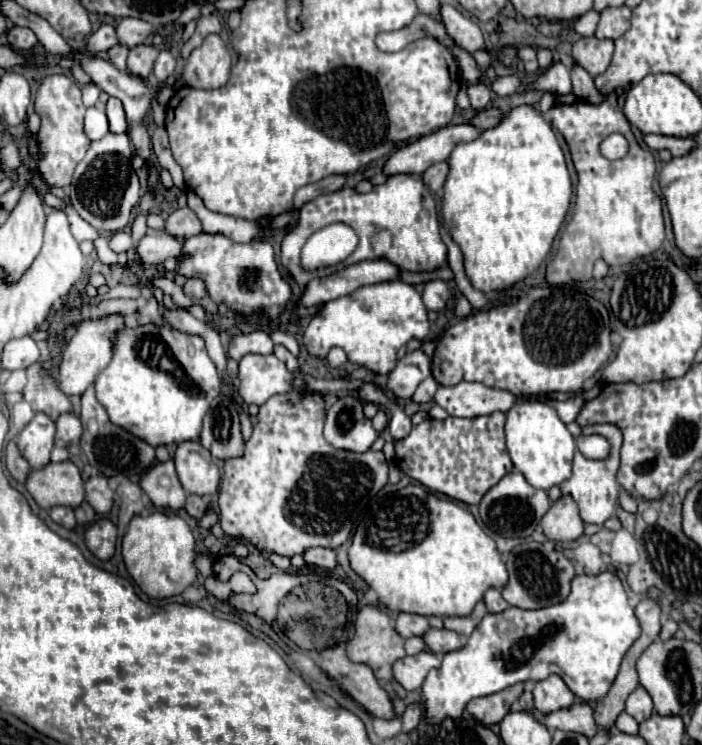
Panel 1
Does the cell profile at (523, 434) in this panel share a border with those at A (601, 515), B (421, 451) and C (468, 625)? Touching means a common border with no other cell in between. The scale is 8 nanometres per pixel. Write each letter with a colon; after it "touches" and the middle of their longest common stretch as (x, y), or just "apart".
A: touches (570, 470)
B: touches (505, 442)
C: apart

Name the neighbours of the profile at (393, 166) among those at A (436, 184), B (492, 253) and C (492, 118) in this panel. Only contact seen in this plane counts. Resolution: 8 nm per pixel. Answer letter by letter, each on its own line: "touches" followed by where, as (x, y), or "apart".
A: touches (432, 165)
B: touches (464, 142)
C: touches (474, 125)

